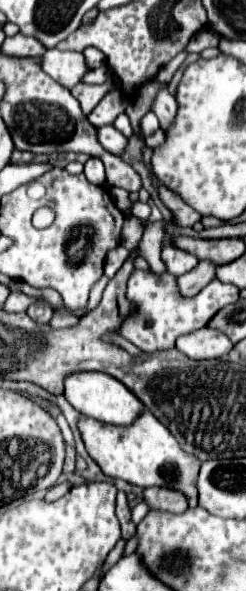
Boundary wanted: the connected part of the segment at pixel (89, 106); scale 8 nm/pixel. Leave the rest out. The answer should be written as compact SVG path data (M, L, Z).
M114 77L108 79L104 85L84 85L84 83L78 83L78 85L72 87L72 95L80 101L84 115L88 115L88 113L100 103L100 99L102 99L110 89L116 89L116 87L120 87L120 85L116 83Z

